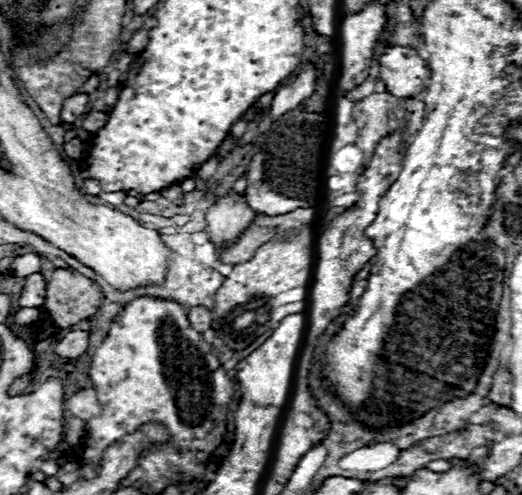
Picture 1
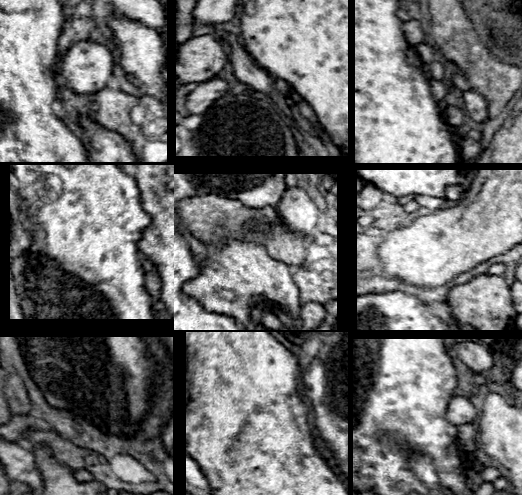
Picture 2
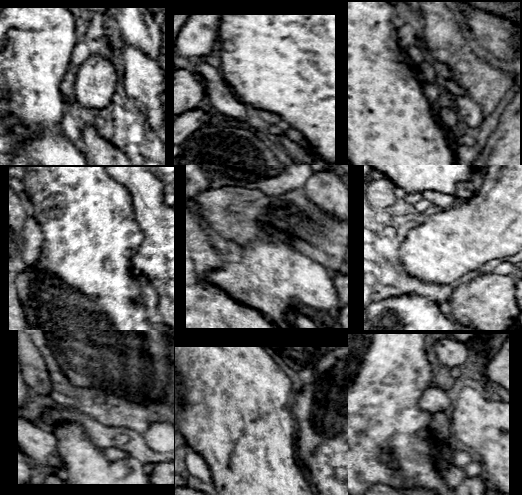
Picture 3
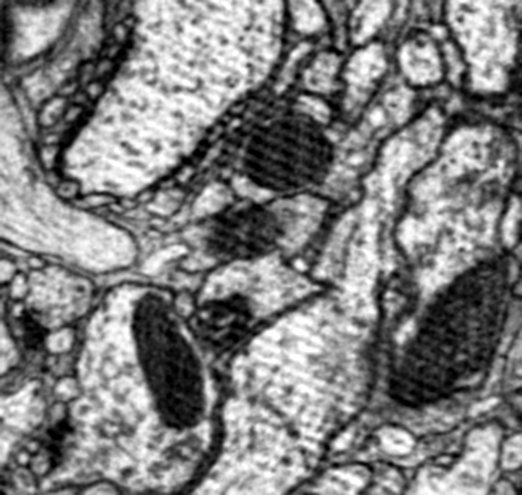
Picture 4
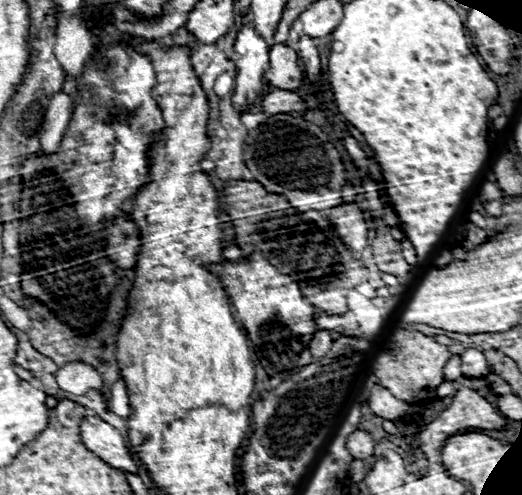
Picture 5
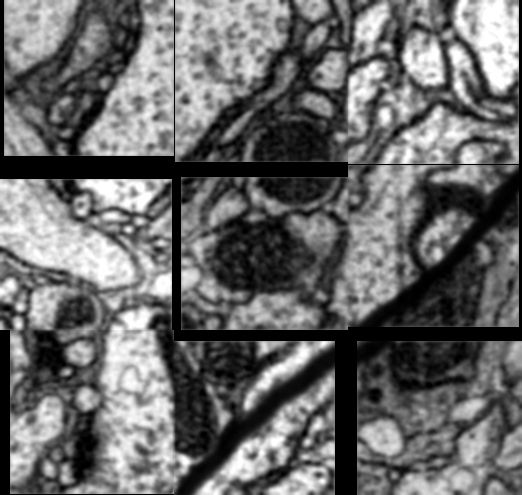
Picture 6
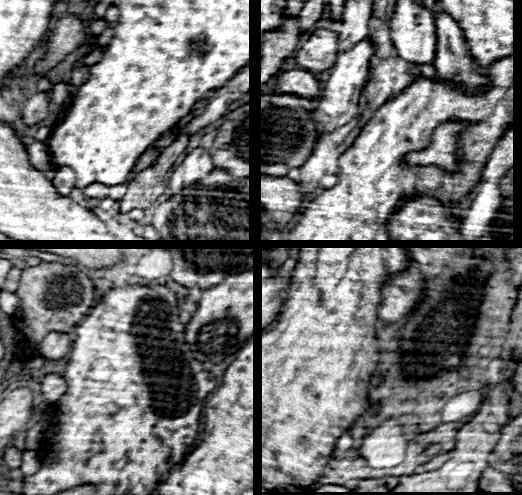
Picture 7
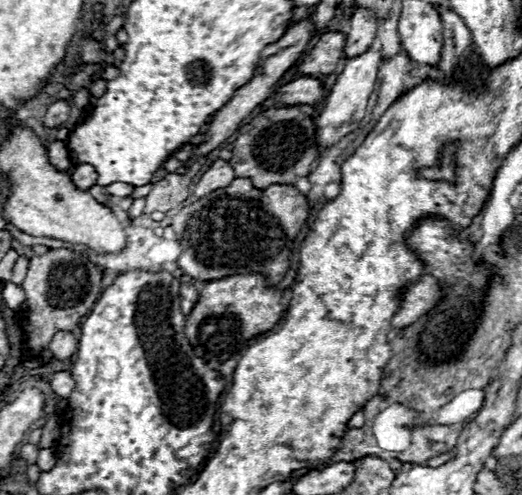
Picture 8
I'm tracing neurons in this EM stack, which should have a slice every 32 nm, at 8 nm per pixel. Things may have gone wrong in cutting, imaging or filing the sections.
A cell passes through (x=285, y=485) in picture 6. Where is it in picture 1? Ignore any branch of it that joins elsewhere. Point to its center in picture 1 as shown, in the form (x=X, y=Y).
(x=339, y=490)

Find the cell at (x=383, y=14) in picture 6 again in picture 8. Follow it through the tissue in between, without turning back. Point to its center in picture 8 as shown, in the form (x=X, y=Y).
(x=363, y=28)

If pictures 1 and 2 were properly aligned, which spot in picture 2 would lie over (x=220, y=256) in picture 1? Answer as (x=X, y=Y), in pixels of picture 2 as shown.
(x=299, y=255)

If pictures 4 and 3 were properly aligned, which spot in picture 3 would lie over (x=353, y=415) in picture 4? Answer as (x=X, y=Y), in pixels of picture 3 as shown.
(x=184, y=436)

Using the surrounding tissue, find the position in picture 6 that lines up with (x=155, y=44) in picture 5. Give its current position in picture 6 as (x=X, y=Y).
(x=470, y=122)

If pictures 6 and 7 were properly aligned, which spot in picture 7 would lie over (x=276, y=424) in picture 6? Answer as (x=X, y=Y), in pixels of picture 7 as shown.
(x=301, y=444)

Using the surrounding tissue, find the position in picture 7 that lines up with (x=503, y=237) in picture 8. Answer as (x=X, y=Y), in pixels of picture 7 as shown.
(x=488, y=226)

